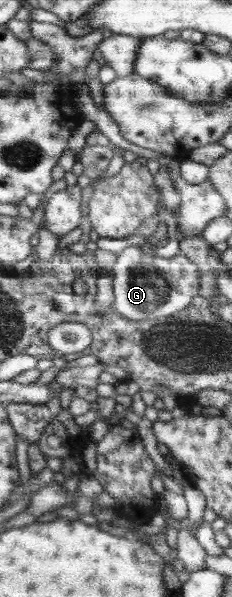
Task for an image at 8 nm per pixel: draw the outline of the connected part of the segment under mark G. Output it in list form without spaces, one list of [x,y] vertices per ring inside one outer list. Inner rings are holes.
[[[132,241],[132,245],[123,249],[112,268],[115,311],[131,321],[161,319],[181,311],[189,305],[192,298],[199,293],[199,269],[193,261],[183,254],[171,258],[143,254]]]

